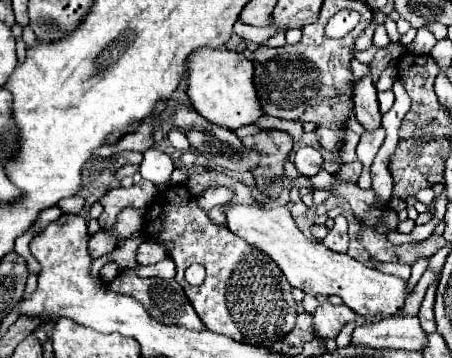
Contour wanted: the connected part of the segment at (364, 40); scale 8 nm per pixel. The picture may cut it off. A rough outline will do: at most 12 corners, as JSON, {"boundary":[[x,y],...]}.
{"boundary":[[375,19],[357,39],[357,51],[371,47]]}

